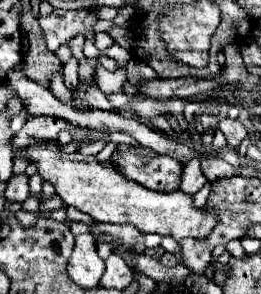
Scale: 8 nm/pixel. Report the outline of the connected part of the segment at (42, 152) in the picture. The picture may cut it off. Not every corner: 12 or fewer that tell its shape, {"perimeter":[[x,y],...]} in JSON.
{"perimeter":[[35,143],[65,205],[175,241],[207,235],[217,217],[193,195],[155,193],[95,155]]}

